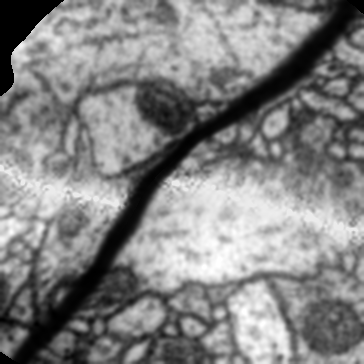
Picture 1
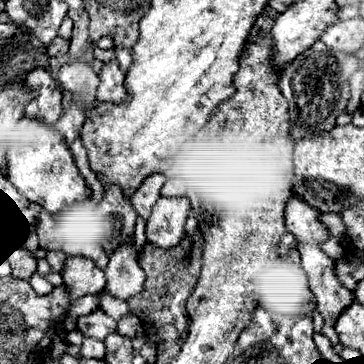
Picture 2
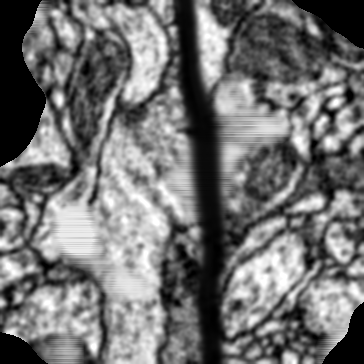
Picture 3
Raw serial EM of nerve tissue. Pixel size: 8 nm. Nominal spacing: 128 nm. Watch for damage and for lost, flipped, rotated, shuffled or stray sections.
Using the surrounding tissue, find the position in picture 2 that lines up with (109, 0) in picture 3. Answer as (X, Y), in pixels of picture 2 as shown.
(346, 14)

